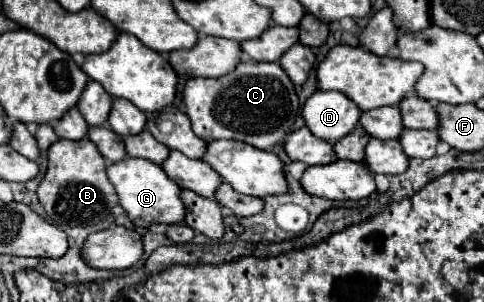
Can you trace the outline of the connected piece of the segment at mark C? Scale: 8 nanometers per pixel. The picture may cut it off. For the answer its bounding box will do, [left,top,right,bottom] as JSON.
[183,61,299,149]

